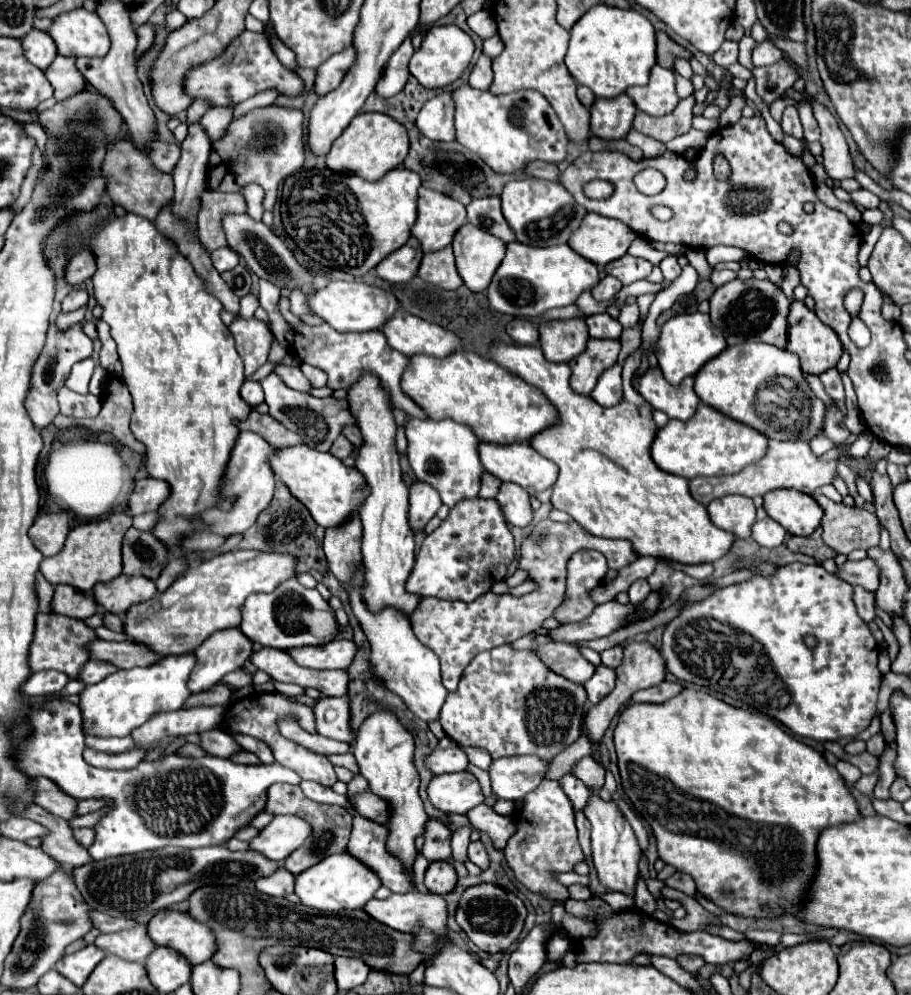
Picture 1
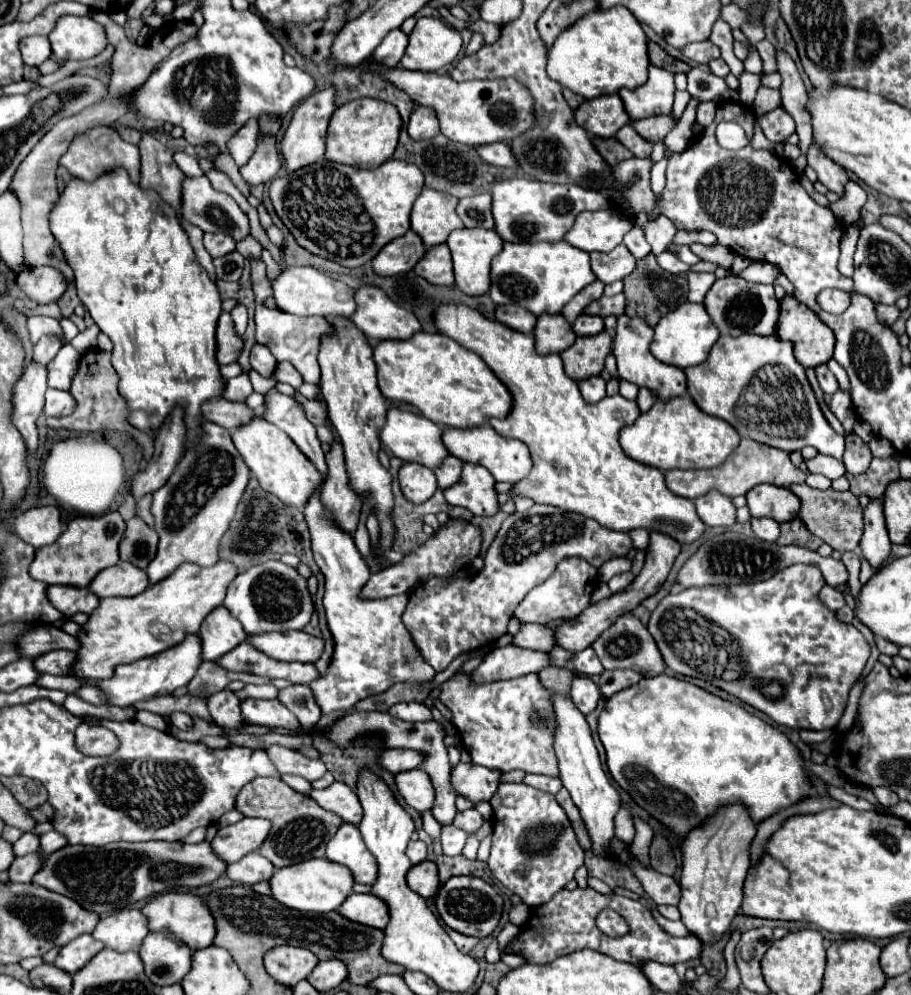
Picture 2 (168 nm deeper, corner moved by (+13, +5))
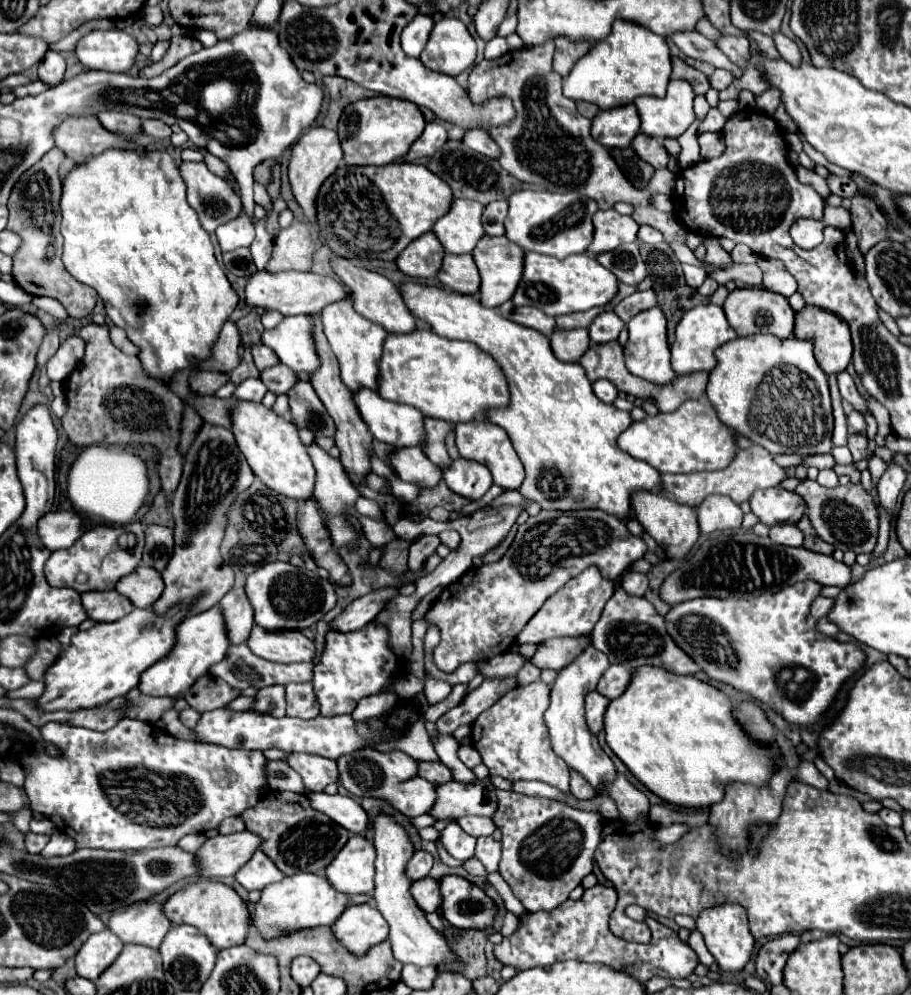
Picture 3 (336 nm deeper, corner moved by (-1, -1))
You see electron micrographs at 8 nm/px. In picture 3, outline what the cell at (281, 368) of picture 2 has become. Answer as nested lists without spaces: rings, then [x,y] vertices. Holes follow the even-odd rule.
[[[279,363],[273,369],[261,371],[261,381],[267,385],[269,391],[279,395],[279,393],[287,393],[291,387],[295,387],[299,377],[297,377],[297,373],[293,369]]]

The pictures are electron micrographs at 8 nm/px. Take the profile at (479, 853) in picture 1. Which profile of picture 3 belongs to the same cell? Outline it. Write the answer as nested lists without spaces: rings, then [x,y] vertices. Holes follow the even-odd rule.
[[[449,823],[443,831],[439,841],[443,843],[443,847],[449,851],[451,857],[465,861],[475,853],[475,837],[467,835],[457,823]]]

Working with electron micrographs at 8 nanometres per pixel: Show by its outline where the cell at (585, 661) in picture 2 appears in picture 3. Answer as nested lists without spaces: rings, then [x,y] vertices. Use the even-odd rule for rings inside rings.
[[[593,645],[587,647],[571,665],[567,665],[565,669],[559,671],[557,681],[551,687],[551,703],[549,709],[545,711],[545,721],[549,727],[549,735],[551,735],[551,745],[553,751],[579,775],[583,775],[587,779],[587,783],[595,789],[597,795],[605,793],[605,787],[609,783],[615,781],[617,771],[613,761],[607,757],[607,753],[601,749],[597,735],[591,733],[587,719],[585,719],[585,697],[587,693],[591,693],[599,679],[603,677],[603,673],[609,667],[609,659],[599,653]]]

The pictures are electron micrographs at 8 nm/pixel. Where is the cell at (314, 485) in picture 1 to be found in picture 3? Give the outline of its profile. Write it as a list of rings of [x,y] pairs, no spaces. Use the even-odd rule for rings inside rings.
[[[237,401],[233,407],[233,435],[237,439],[237,447],[249,461],[253,473],[277,493],[295,499],[295,501],[309,501],[313,497],[315,487],[315,469],[309,459],[305,445],[299,439],[295,425],[291,425],[285,417],[277,415],[275,411],[263,407],[261,403],[245,403]]]

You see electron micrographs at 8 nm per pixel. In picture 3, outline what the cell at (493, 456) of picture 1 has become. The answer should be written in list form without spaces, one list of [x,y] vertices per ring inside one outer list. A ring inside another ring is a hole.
[[[481,417],[481,419],[475,419],[475,421],[463,423],[463,425],[455,425],[455,435],[457,435],[455,443],[457,443],[459,455],[463,459],[487,465],[491,475],[493,475],[493,481],[501,487],[507,487],[507,489],[519,489],[521,487],[521,483],[525,479],[523,463],[521,463],[517,451],[513,449],[511,439],[507,437],[507,433],[503,429],[499,429],[499,425],[493,425],[491,421]]]

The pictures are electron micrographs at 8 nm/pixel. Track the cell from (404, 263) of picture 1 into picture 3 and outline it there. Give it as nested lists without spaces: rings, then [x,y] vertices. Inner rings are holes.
[[[425,233],[407,245],[407,249],[397,257],[397,267],[401,273],[415,279],[433,279],[443,263],[443,247],[433,233]]]

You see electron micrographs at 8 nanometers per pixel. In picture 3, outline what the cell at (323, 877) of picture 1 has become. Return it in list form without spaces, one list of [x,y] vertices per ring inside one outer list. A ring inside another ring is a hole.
[[[297,873],[285,877],[279,883],[271,883],[261,891],[261,899],[255,905],[253,917],[263,937],[275,937],[275,933],[287,933],[289,929],[307,929],[319,925],[333,925],[339,915],[349,907],[349,895],[339,893],[323,875]]]

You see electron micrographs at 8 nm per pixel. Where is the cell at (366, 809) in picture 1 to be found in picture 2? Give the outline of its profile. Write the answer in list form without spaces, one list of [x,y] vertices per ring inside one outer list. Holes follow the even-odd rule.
[[[335,781],[331,787],[317,791],[313,789],[311,799],[315,799],[325,811],[333,811],[335,815],[339,815],[345,823],[353,823],[359,825],[361,821],[361,803],[357,799],[357,793],[347,787],[345,783]]]

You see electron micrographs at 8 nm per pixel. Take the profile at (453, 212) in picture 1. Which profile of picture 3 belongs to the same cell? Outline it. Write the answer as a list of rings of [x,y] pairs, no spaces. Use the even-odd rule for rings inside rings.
[[[453,199],[449,211],[437,219],[433,233],[447,253],[471,253],[483,237],[483,205],[467,199]]]

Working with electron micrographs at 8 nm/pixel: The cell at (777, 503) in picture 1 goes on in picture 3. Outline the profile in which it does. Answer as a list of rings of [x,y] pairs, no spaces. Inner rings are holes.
[[[783,487],[755,491],[749,503],[751,511],[759,517],[759,521],[769,527],[777,523],[797,525],[807,509],[805,501],[797,493],[787,491]]]

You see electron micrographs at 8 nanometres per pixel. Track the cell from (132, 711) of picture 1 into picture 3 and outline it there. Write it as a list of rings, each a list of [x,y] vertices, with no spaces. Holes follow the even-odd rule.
[[[217,605],[203,613],[191,615],[183,619],[183,623],[177,629],[177,645],[173,653],[163,657],[149,669],[145,669],[141,673],[141,681],[137,689],[143,695],[151,695],[151,697],[177,697],[179,693],[185,693],[187,689],[191,689],[193,683],[199,677],[203,677],[215,663],[223,661],[227,655],[227,649],[229,649],[229,641],[227,641],[227,633],[223,629],[223,617]]]

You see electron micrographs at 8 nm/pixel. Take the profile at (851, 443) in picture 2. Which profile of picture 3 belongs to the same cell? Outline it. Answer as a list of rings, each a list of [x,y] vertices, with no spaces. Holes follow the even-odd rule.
[[[849,435],[849,451],[853,453],[855,463],[861,459],[869,461],[873,457],[873,453],[869,451],[869,439],[865,435]]]

